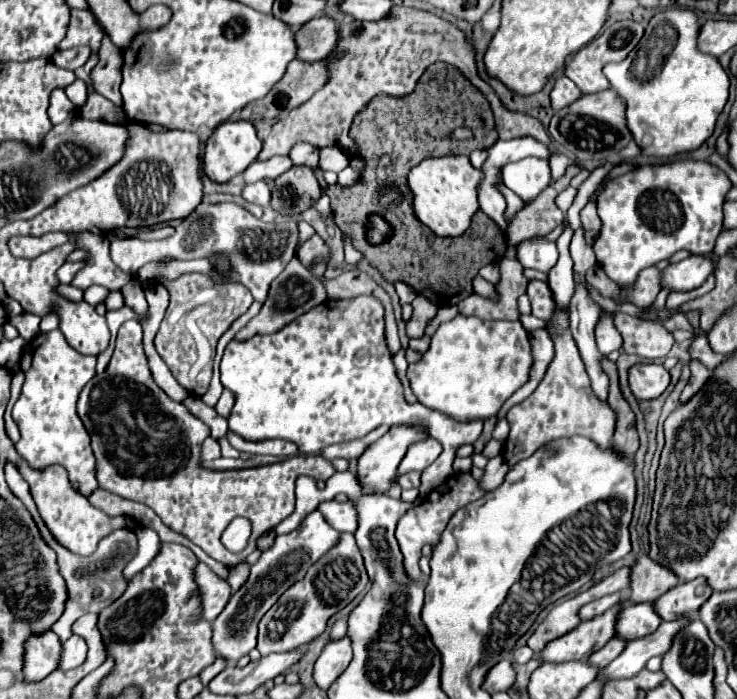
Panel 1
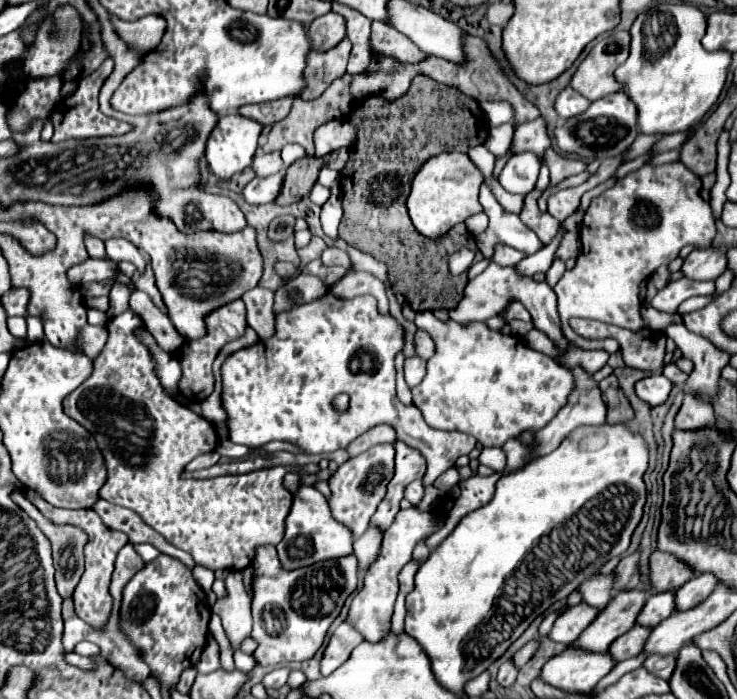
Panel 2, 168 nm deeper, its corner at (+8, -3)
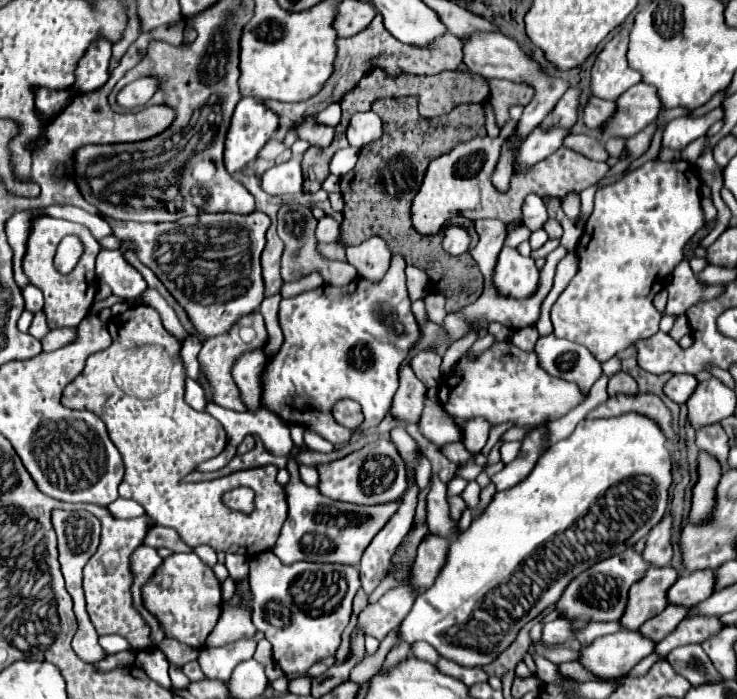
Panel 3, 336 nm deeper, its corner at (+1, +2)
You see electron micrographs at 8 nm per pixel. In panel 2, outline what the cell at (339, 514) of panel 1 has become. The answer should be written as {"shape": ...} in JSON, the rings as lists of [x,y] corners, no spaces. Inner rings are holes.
{"shape":[[[381,443],[377,447],[371,447],[369,451],[363,451],[357,457],[347,459],[337,473],[329,479],[331,487],[331,497],[329,497],[329,507],[331,515],[335,521],[341,525],[349,527],[353,537],[361,537],[373,517],[373,511],[381,503],[387,491],[387,483],[393,477],[393,457],[395,457],[395,447],[391,443]]]}

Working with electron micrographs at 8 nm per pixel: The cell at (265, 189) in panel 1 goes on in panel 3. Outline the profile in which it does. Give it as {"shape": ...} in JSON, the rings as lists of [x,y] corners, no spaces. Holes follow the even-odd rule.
{"shape":[[[292,158],[284,164],[278,164],[264,172],[262,176],[262,190],[272,196],[282,194],[298,194],[302,192],[302,166],[300,160]]]}

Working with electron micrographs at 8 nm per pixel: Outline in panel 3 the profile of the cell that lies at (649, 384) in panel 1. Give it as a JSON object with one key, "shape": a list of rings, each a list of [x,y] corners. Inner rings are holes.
{"shape":[[[676,374],[676,376],[672,376],[672,378],[668,380],[668,384],[664,386],[664,392],[666,392],[674,402],[684,404],[684,402],[688,402],[688,398],[694,394],[696,386],[698,386],[696,376],[692,376],[692,374]]]}

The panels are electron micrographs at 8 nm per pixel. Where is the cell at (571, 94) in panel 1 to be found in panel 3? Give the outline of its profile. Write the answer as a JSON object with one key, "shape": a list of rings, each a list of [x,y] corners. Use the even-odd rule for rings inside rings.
{"shape":[[[592,96],[588,106],[584,108],[584,124],[588,128],[602,130],[602,126],[614,116],[614,112],[616,112],[616,102],[608,102]]]}

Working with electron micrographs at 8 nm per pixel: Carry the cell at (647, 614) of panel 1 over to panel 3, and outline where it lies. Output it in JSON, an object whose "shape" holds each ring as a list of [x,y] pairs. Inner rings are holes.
{"shape":[[[696,570],[690,574],[682,574],[676,584],[668,590],[668,602],[678,602],[682,606],[696,606],[704,602],[716,588],[716,572],[712,570]]]}

